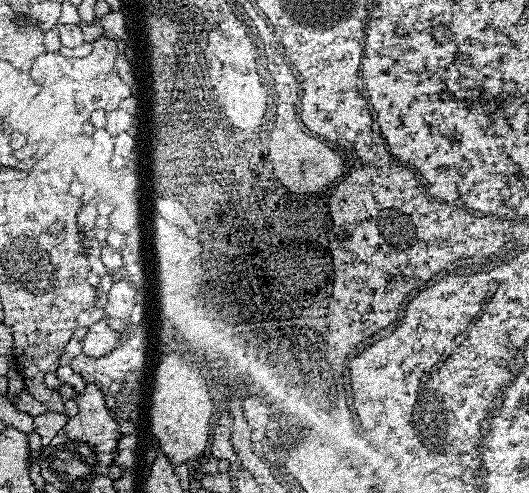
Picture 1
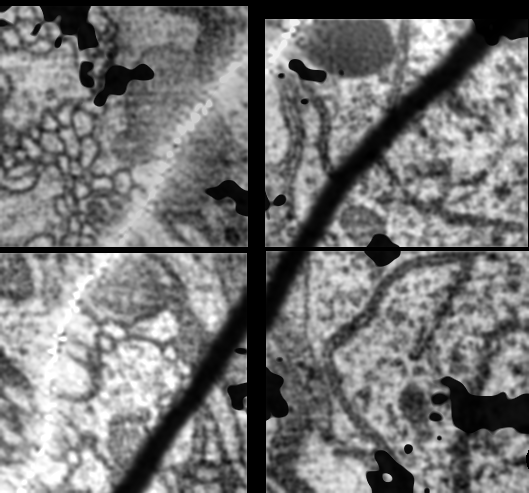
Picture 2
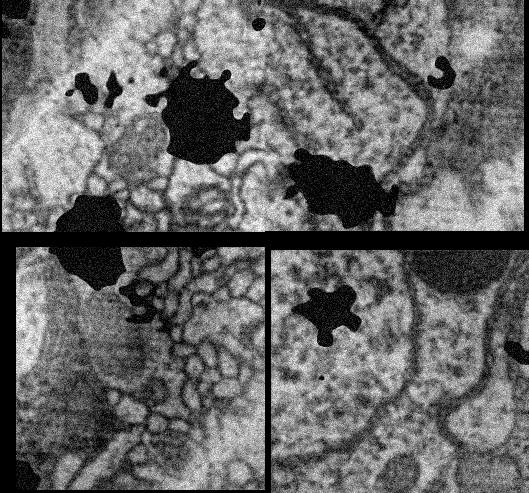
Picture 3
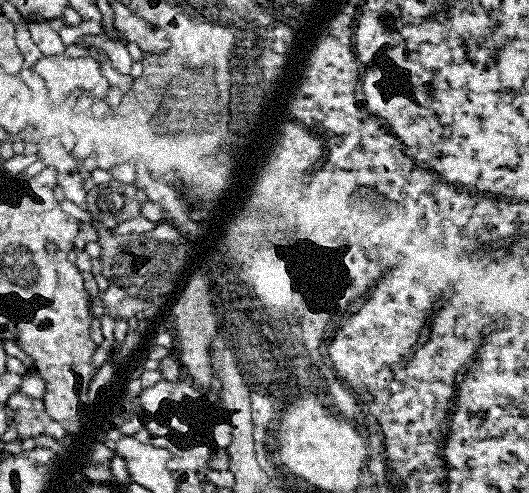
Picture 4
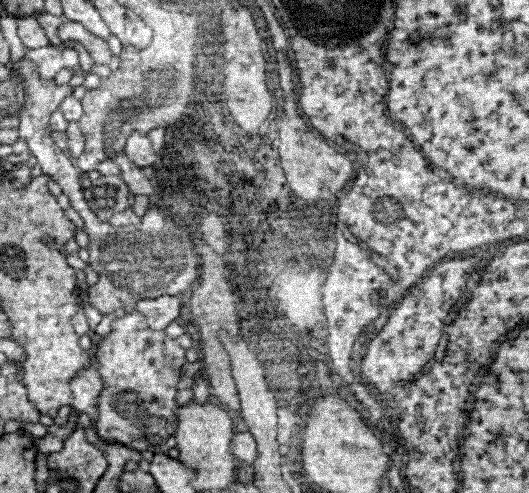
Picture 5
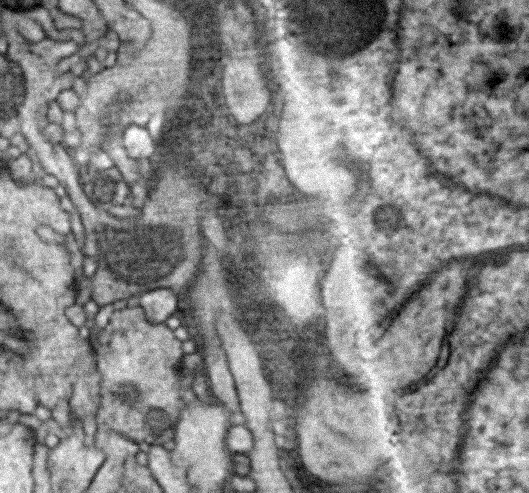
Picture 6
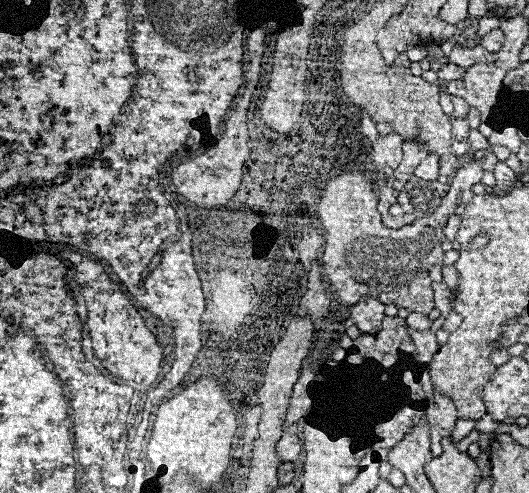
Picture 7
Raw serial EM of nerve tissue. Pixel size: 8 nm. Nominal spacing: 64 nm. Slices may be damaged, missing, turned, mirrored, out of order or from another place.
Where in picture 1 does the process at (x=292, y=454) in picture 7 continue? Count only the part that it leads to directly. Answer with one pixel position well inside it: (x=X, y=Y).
(x=221, y=449)

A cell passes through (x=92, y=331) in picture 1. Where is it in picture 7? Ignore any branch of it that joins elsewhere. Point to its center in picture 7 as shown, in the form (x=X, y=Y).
(x=442, y=415)

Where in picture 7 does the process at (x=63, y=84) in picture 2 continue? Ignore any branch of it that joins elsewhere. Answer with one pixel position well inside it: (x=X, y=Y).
(x=466, y=58)

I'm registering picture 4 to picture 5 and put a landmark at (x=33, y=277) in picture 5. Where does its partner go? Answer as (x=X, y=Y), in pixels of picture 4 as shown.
(x=42, y=283)

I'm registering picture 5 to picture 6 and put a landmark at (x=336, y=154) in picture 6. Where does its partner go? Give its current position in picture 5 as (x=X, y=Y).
(x=337, y=145)

